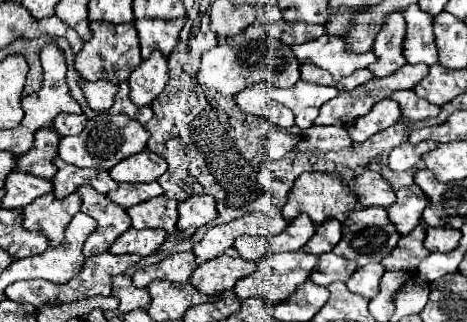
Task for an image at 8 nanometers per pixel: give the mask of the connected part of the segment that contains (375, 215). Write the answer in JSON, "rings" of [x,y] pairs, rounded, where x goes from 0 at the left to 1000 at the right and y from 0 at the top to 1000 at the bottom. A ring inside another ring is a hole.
{"rings":[[[784,643],[771,655],[749,661],[737,693],[732,693],[732,742],[728,755],[715,767],[719,792],[732,792],[749,811],[762,811],[767,829],[779,829],[788,817],[814,817],[852,755],[857,730],[844,711],[844,699],[835,693],[827,649],[818,643]]]}

